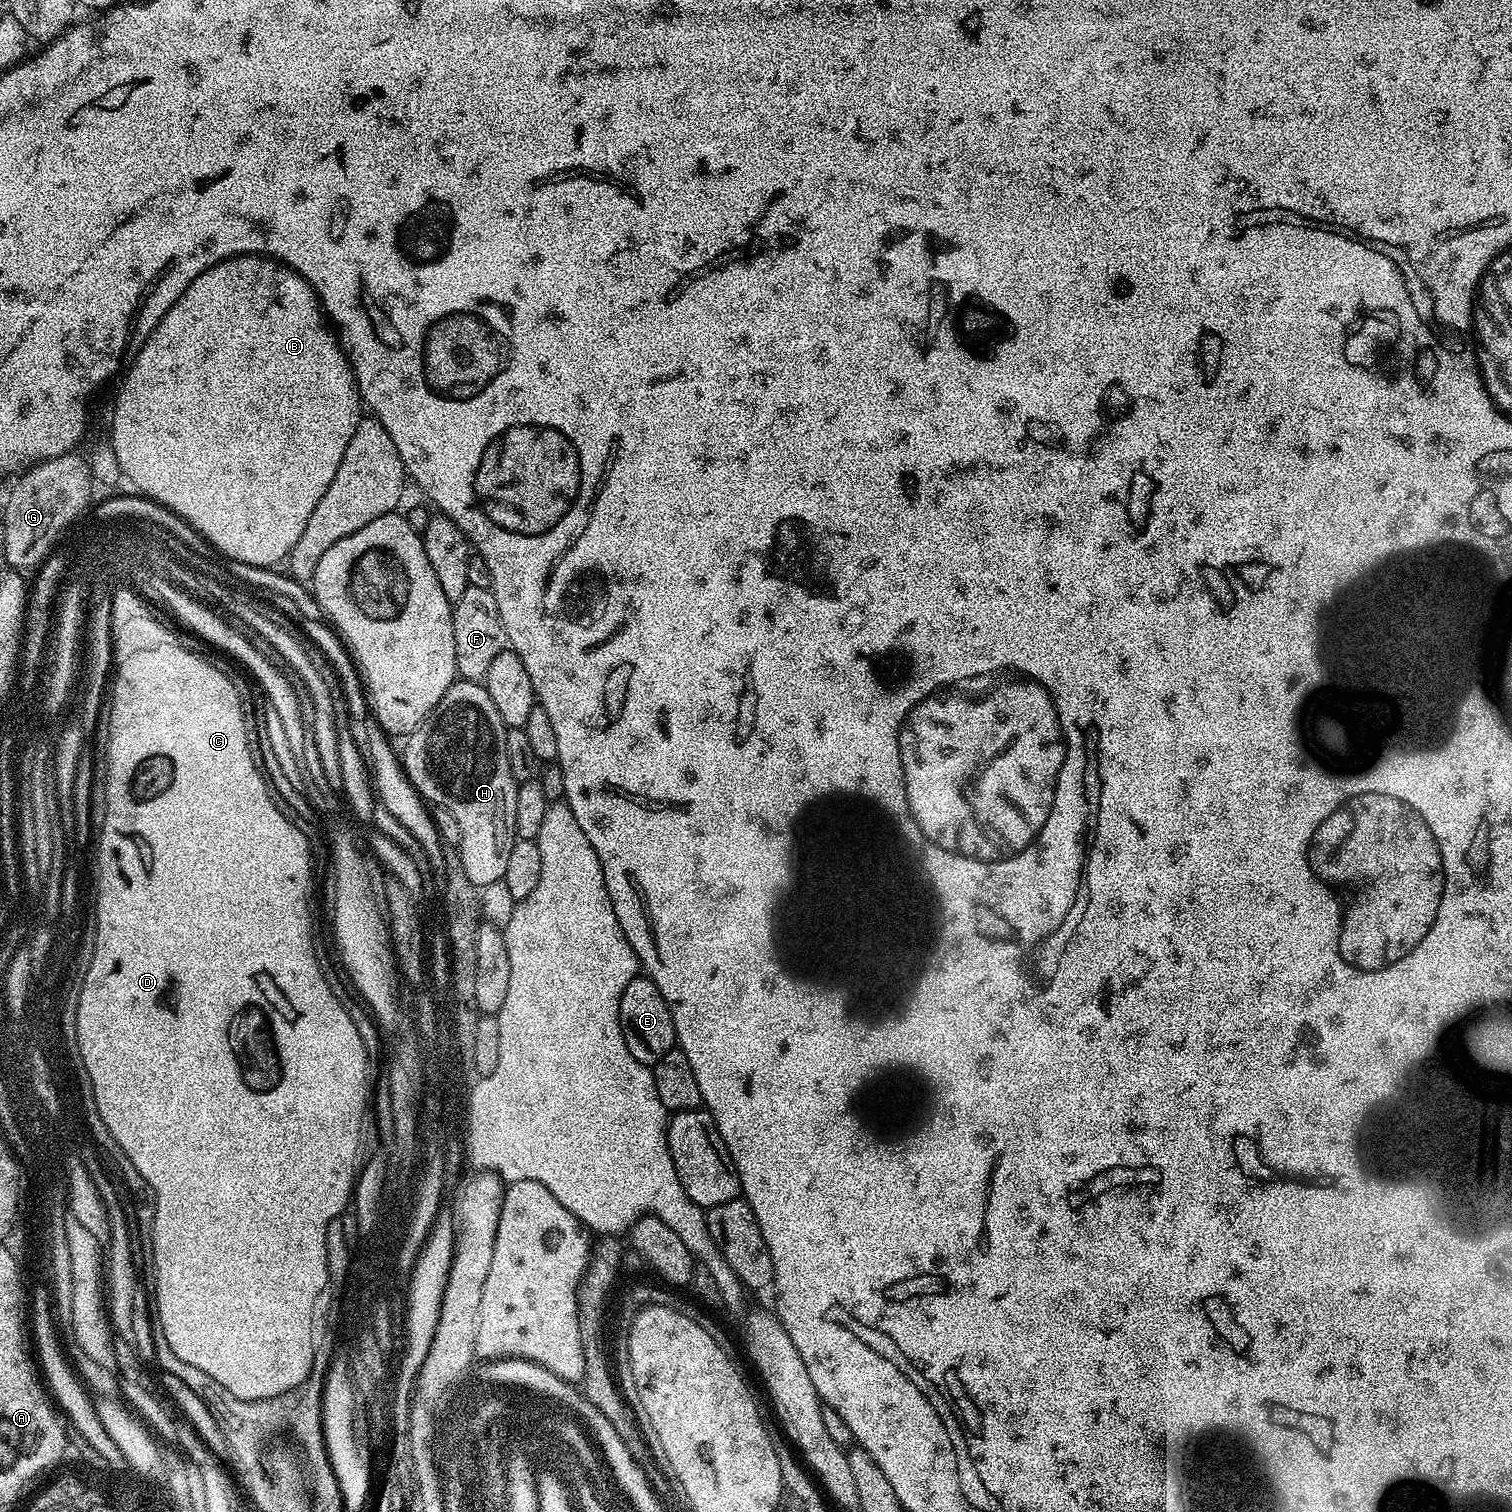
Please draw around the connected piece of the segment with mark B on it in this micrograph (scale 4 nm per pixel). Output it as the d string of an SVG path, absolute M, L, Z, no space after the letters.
M231 256L229 260L220 260L198 274L178 302L166 310L150 338L146 338L140 347L140 353L128 365L119 384L120 393L116 396L116 409L112 412L110 447L118 458L123 479L129 480L137 493L164 505L191 524L199 535L201 532L208 536L209 542L230 559L259 568L279 565L287 558L290 546L294 546L302 530L306 530L306 522L310 514L314 514L314 506L318 506L322 494L326 494L342 462L342 454L346 454L346 446L350 446L350 438L354 438L354 430L362 419L362 401L356 389L352 363L324 315L316 291L294 269L283 267L279 260L267 256Z

